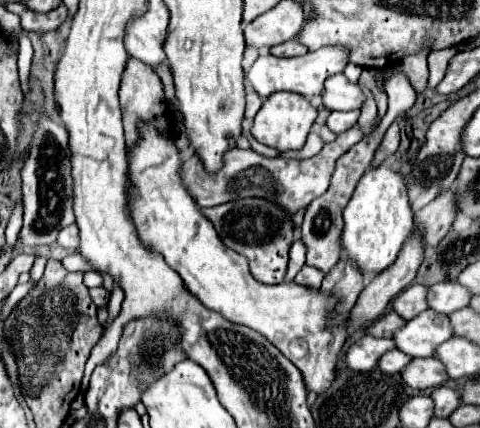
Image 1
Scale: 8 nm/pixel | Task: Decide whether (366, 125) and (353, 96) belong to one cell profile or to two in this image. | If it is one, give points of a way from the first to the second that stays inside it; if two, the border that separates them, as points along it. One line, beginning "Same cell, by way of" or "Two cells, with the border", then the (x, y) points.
Two cells, with the border (360, 86), (366, 96), (365, 103), (360, 110)

